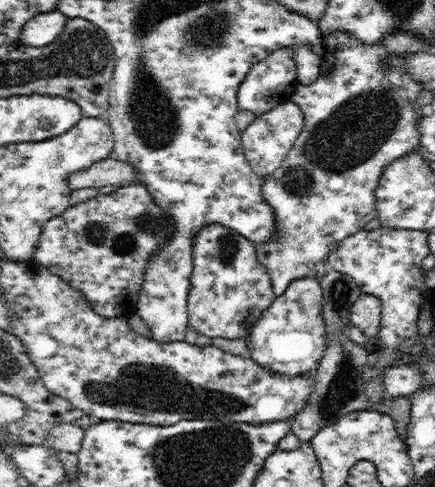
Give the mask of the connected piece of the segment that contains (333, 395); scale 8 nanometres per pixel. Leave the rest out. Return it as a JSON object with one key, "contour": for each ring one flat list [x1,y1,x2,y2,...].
{"contour":[[333,270,319,281,323,291,323,321,325,322,327,348,315,374,315,386,309,394,305,408,290,419,290,430,302,442,310,441,322,428,335,424,341,416,355,411,374,410,389,414,390,401,371,404,365,394,363,373,369,352,347,337,347,326,351,324,350,308,361,294,358,284,345,274]]}

